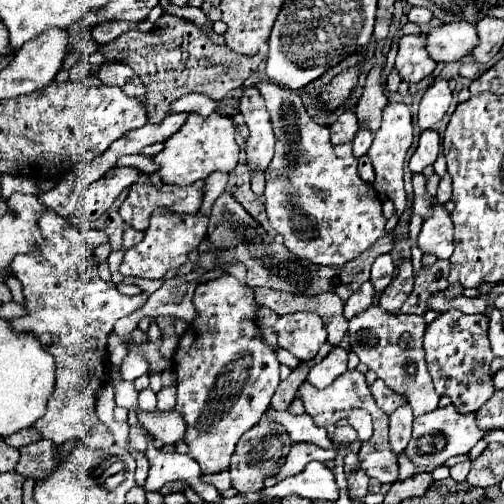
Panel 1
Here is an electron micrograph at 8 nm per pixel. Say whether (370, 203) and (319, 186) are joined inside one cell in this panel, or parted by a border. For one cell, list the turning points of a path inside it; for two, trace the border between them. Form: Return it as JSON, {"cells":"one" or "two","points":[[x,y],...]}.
{"cells":"one","points":[[350,206],[344,193],[321,184]]}

